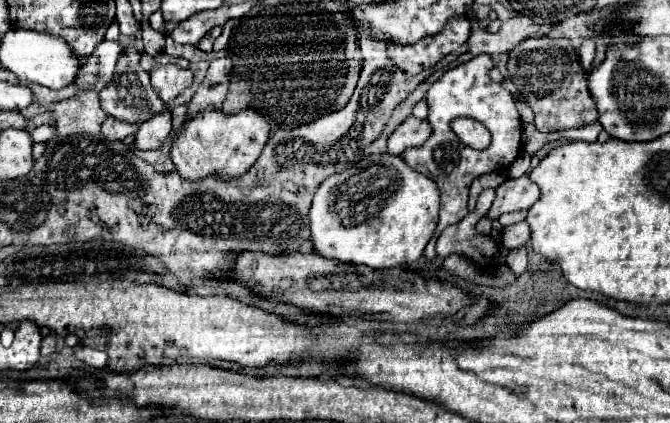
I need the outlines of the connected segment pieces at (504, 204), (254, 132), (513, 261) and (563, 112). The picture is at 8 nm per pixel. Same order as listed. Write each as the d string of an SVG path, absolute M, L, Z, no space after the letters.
M522 176L516 180L506 180L502 186L498 186L496 200L494 200L488 216L496 220L504 212L528 210L528 208L532 208L532 204L538 198L540 198L540 190L528 176Z
M204 108L192 120L184 122L172 148L170 158L186 180L200 180L210 174L222 178L242 176L260 156L270 136L270 124L256 110L244 108L234 116L226 116L220 108Z
M520 246L520 248L516 248L516 250L510 250L510 254L508 254L508 258L506 258L506 262L510 264L510 268L514 270L516 276L520 276L520 274L526 270L526 266L528 266L526 254L528 254L526 246Z
M546 36L528 38L510 52L506 72L534 110L536 128L540 132L580 128L598 120L596 104L588 92L586 76L580 70L578 54L570 40L552 40Z

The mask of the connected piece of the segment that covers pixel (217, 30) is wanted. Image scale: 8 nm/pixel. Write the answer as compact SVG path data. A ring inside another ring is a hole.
M215 26L212 28L212 30L198 42L198 48L204 50L204 52L210 52L210 50L212 50L212 42L222 33L222 30L222 26Z

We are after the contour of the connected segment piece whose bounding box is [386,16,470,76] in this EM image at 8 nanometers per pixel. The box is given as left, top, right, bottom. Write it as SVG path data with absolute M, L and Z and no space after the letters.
M452 16L448 20L444 32L438 32L436 36L424 36L416 44L398 44L388 42L388 58L408 76L416 76L426 68L432 68L438 64L446 54L454 52L458 46L462 46L470 36L470 20L466 16Z

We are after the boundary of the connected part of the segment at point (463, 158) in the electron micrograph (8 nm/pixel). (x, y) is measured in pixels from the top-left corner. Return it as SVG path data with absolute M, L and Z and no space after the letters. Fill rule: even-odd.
M476 56L466 64L460 64L452 70L448 70L438 82L432 84L428 90L428 122L432 126L432 136L422 146L412 146L404 150L402 158L410 168L416 172L432 178L442 194L440 202L440 222L436 228L434 238L428 242L424 256L428 260L436 258L436 238L440 232L460 222L468 214L468 188L474 178L488 174L488 172L506 172L510 164L520 156L522 152L522 122L520 114L516 110L512 94L498 82L490 78L490 70L494 68L494 62L490 56ZM466 116L482 122L492 132L492 146L486 150L474 150L470 146L464 146L462 140L452 132L450 122L452 118Z

